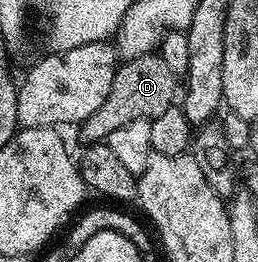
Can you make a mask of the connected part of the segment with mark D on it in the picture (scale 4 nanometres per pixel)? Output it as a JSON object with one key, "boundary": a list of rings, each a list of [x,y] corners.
{"boundary":[[[157,52],[123,60],[114,73],[112,91],[108,91],[108,99],[104,99],[104,103],[100,103],[100,107],[96,107],[96,111],[92,111],[92,115],[80,126],[83,142],[105,142],[106,137],[112,135],[112,131],[117,131],[128,123],[152,122],[156,115],[164,115],[164,111],[175,108],[174,84],[174,73]]]}

